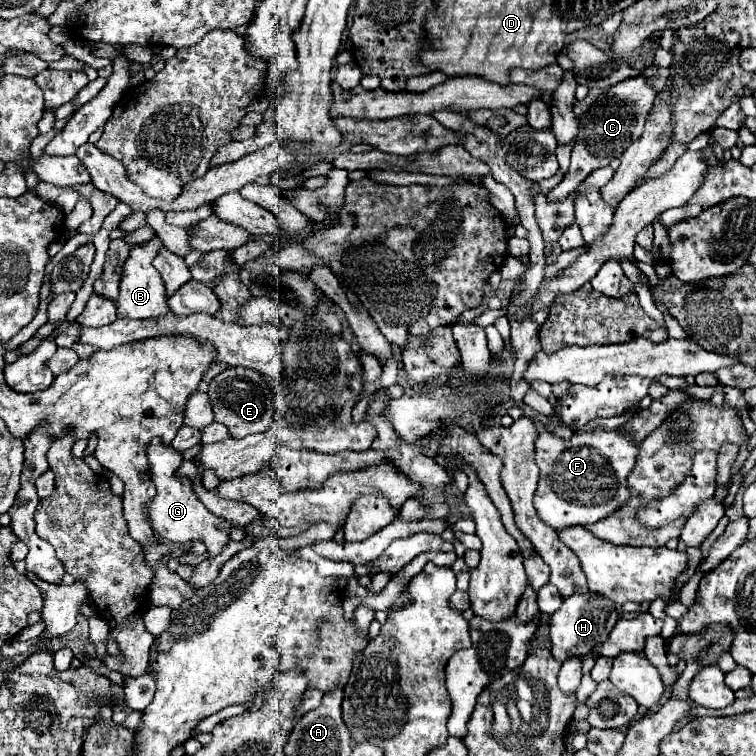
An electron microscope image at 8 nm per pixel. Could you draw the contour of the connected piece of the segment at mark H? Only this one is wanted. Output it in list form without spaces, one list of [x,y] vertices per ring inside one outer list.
[[[578,593],[576,597],[564,597],[558,611],[550,617],[550,645],[552,655],[560,661],[572,657],[572,655],[586,655],[600,647],[600,643],[606,641],[610,631],[614,629],[616,621],[620,619],[620,613],[616,605],[608,597],[600,597],[598,593]]]

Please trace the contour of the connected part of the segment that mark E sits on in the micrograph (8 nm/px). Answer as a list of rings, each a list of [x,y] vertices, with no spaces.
[[[228,367],[222,373],[218,373],[210,381],[208,395],[212,401],[216,421],[228,425],[234,439],[242,439],[252,433],[264,433],[274,419],[274,391],[258,371],[252,371],[248,367]]]

